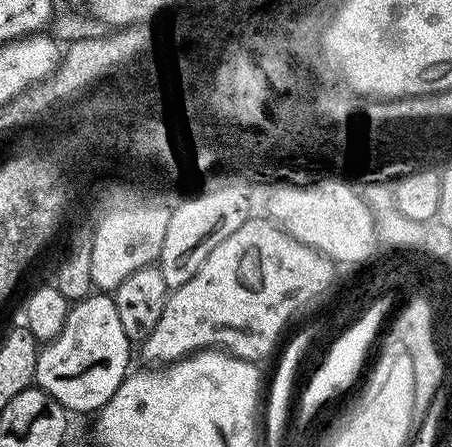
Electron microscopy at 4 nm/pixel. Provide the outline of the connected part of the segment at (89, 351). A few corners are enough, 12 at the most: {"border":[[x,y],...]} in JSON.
{"border":[[113,296],[73,302],[39,348],[34,385],[71,414],[131,372]]}

